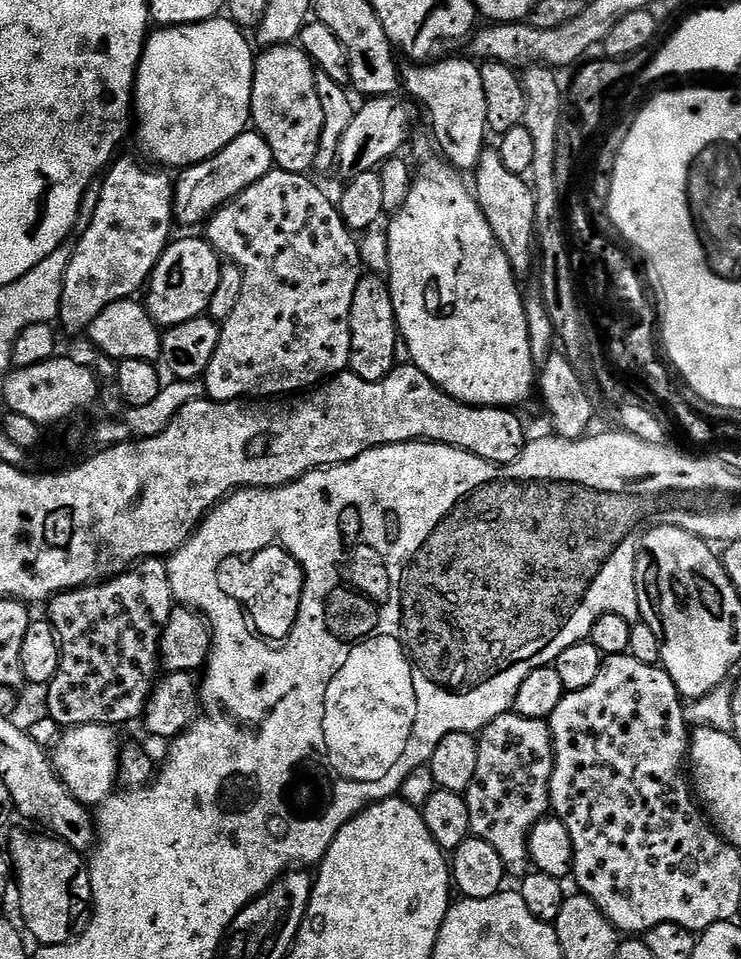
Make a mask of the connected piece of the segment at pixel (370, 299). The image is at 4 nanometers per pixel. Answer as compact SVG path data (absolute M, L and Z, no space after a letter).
M380 274L361 275L358 286L354 286L354 302L350 302L350 371L366 382L386 378L396 367L394 346L397 337L394 302L387 279Z

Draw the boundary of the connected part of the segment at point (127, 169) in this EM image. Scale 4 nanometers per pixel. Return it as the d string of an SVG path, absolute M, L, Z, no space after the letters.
M117 159L103 173L102 190L94 214L87 217L84 233L72 248L70 266L66 266L66 278L62 282L62 302L60 303L59 323L64 323L68 332L83 333L110 306L119 300L127 300L137 295L136 291L147 285L156 263L162 258L174 233L172 214L172 193L174 180L167 171L155 167L143 168L136 160Z

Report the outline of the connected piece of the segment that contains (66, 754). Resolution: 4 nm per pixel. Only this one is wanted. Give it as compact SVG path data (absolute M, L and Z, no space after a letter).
M83 724L67 729L51 749L50 759L58 778L64 783L66 790L70 790L74 798L78 798L78 802L99 806L113 795L118 784L122 747L122 740L116 737L116 732L115 727L107 724Z

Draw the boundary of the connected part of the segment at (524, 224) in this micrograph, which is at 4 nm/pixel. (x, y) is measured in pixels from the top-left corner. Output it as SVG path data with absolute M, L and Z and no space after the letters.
M486 150L480 155L474 169L476 176L476 188L474 184L474 195L480 204L482 214L486 214L486 222L490 222L490 230L494 230L494 238L498 238L498 246L506 250L506 258L510 258L512 271L517 274L533 271L534 268L534 243L536 241L536 196L532 192L529 181L518 174L510 174L502 162L499 151Z

